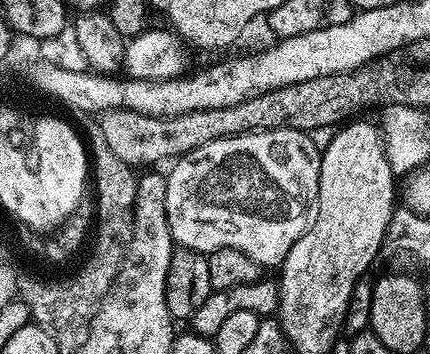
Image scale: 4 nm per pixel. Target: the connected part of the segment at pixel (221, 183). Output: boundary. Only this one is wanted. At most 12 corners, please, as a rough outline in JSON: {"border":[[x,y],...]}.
{"border":[[270,129],[166,174],[172,242],[282,266],[315,223],[323,154]]}

